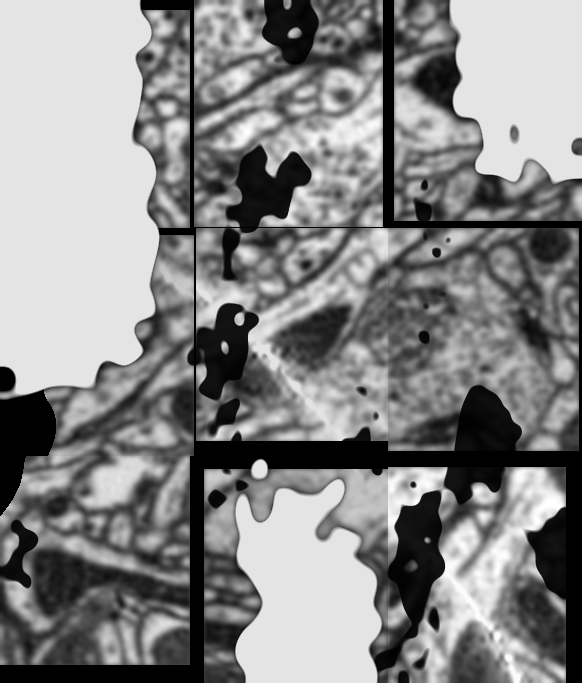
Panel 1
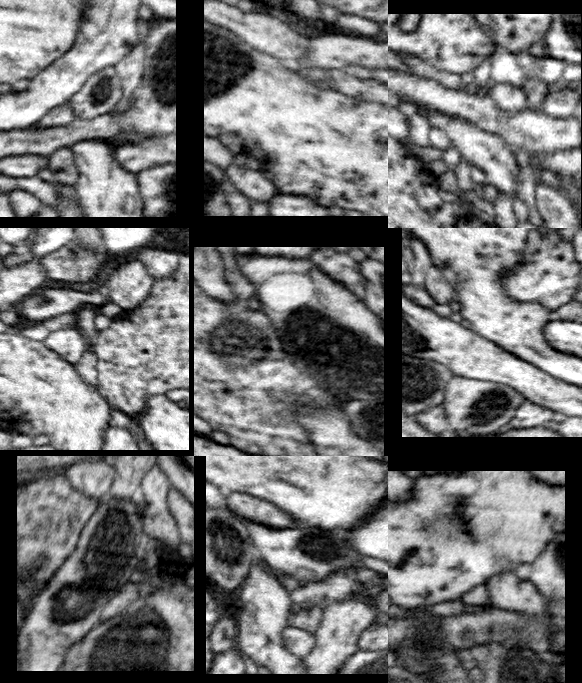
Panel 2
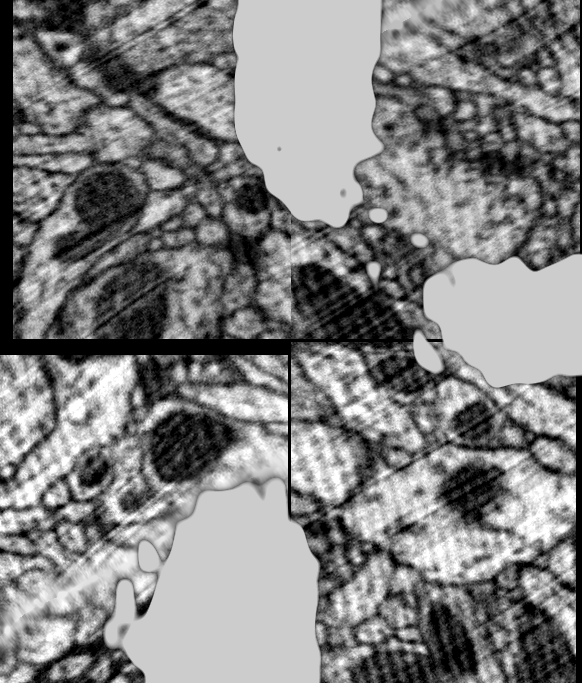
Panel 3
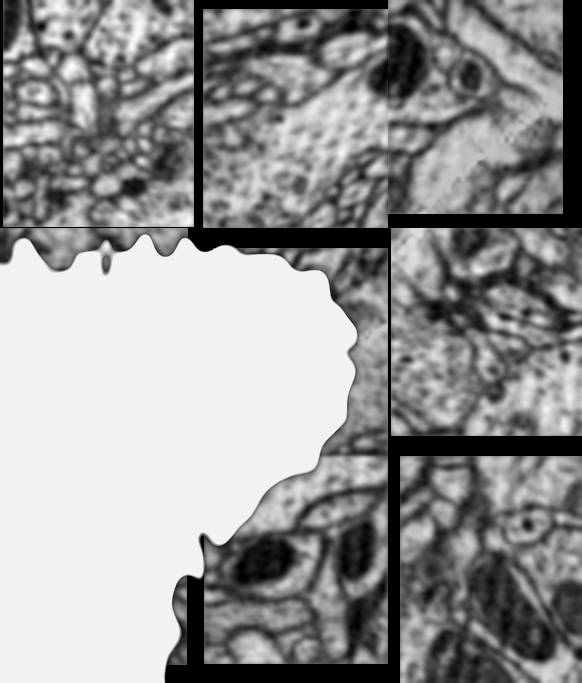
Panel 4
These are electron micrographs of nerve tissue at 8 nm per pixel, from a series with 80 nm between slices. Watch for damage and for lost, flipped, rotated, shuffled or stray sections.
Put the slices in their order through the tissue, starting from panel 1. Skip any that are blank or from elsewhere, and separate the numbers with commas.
1, 4, 2, 3

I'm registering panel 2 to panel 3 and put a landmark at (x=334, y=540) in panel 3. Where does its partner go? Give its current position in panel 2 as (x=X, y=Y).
(x=328, y=551)

